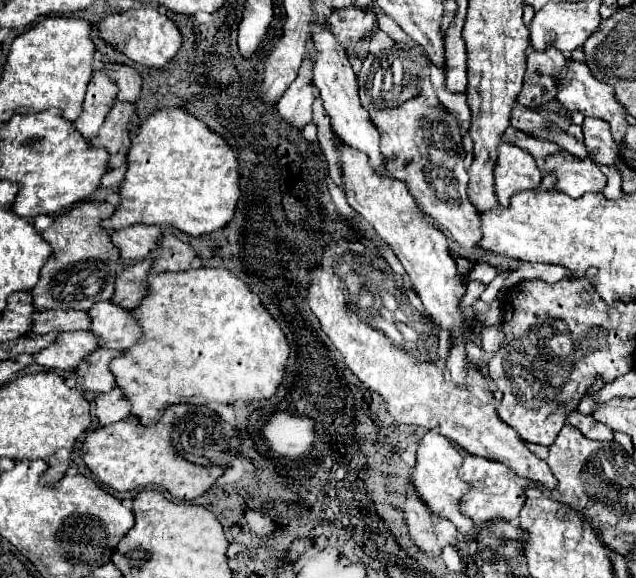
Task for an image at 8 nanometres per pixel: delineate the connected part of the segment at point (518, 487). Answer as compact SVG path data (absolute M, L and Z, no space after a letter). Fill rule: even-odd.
M470 453L464 455L464 465L458 475L462 481L468 481L472 485L472 489L462 497L462 513L472 517L476 523L484 523L484 521L492 521L492 519L516 521L518 513L524 505L522 493L526 493L526 487L530 487L530 485L542 487L542 485L538 485L538 481L518 477L516 473L512 473L510 469L506 469L506 465L502 465L498 461L490 461L486 457L482 459L482 457L470 455Z

